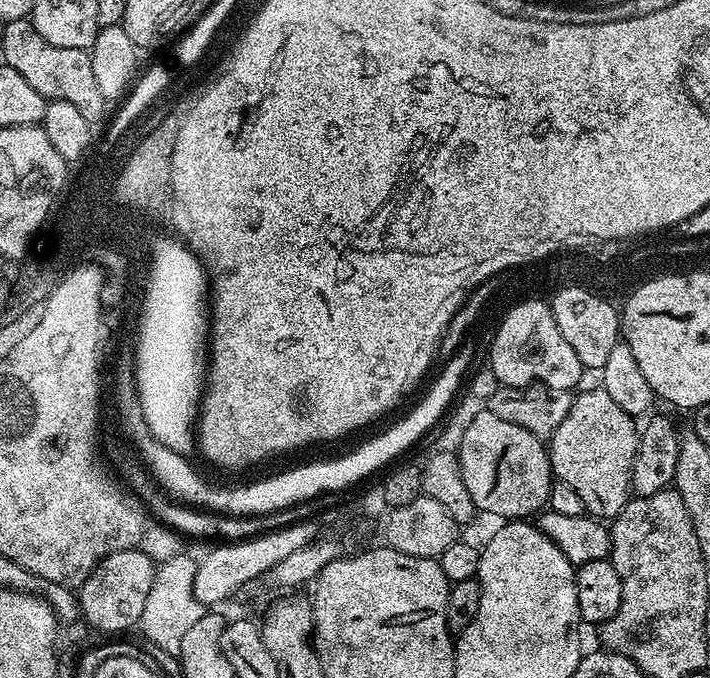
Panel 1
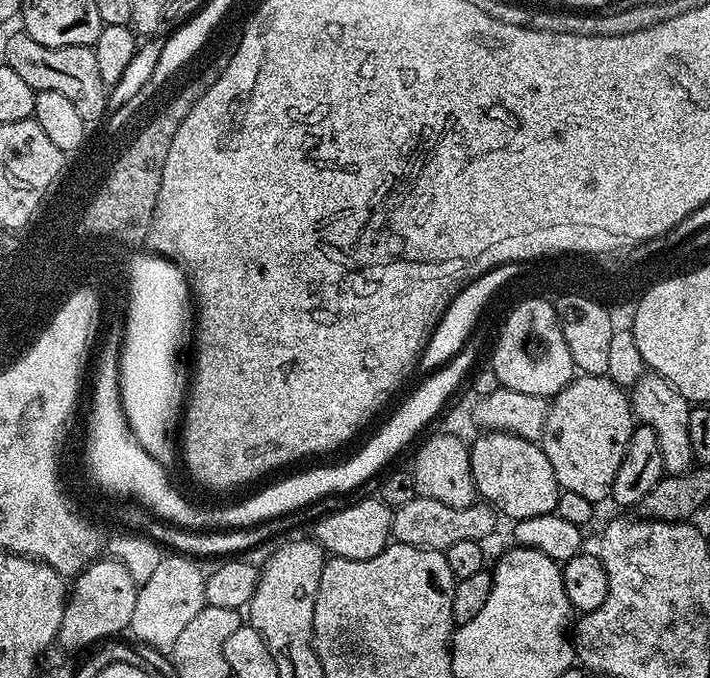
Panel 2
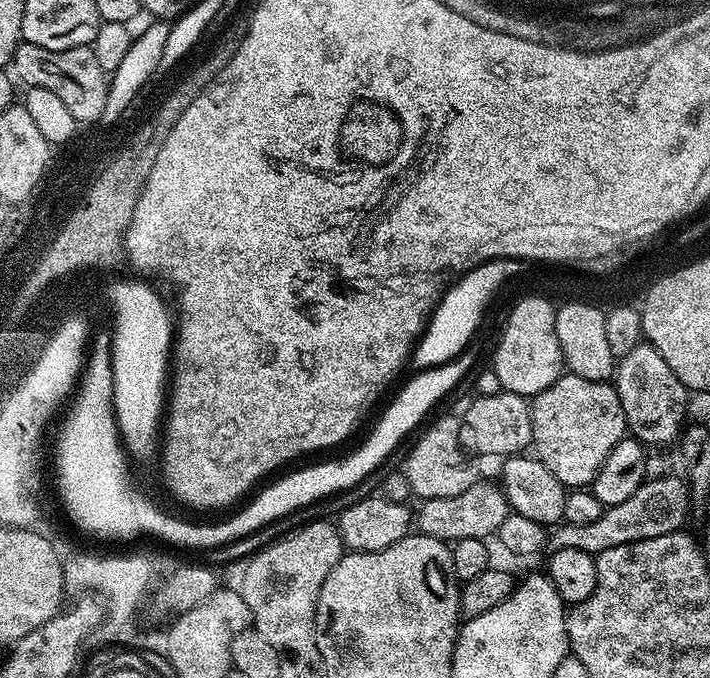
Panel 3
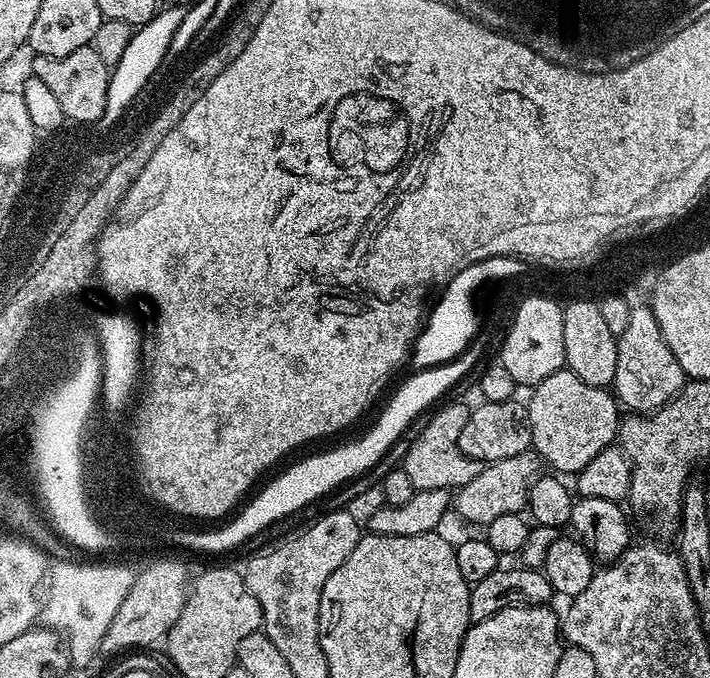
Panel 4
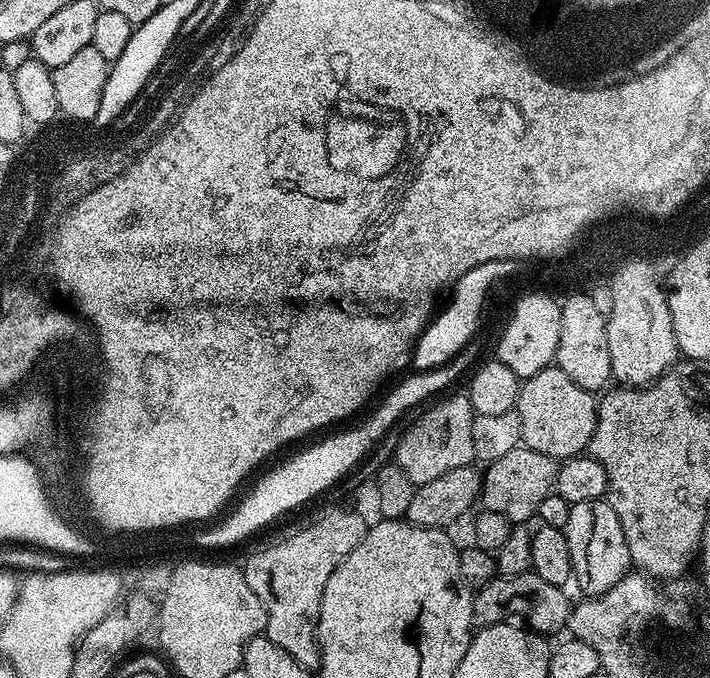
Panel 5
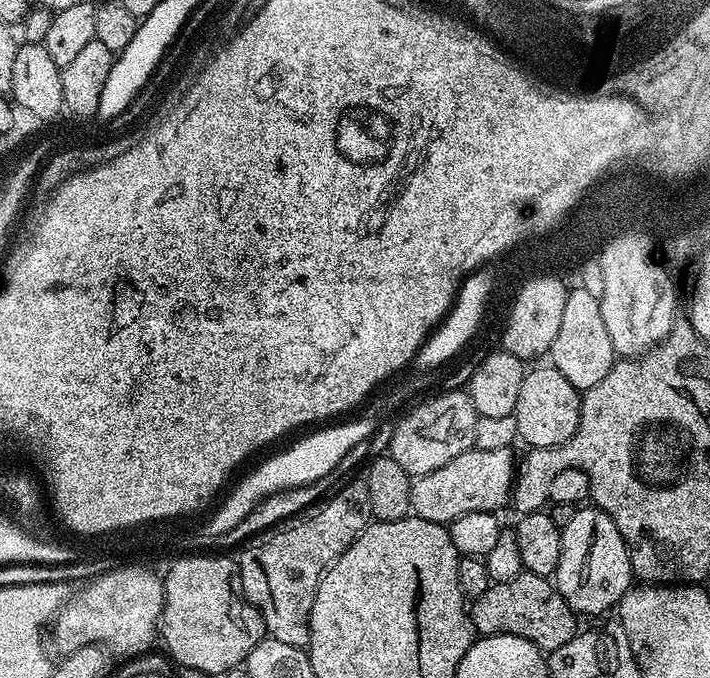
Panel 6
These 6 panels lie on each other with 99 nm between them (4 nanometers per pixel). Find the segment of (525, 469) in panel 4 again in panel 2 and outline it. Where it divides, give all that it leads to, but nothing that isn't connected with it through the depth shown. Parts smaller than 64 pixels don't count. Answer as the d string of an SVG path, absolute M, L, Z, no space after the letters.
M417 494L413 500L406 502L406 506L393 511L392 540L397 544L443 552L445 548L454 546L454 542L487 541L487 536L496 528L496 520L497 513L484 502L477 502L468 508L455 508Z

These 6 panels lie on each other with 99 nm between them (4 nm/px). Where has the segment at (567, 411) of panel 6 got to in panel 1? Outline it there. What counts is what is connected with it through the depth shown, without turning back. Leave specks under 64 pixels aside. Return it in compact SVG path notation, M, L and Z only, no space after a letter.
M595 386L577 395L570 406L570 414L562 418L558 430L547 441L548 460L552 464L552 475L555 479L567 482L582 497L582 506L589 516L608 522L617 517L627 506L632 492L632 467L636 451L640 445L640 432L637 421L622 410L621 406L610 398L604 387Z

